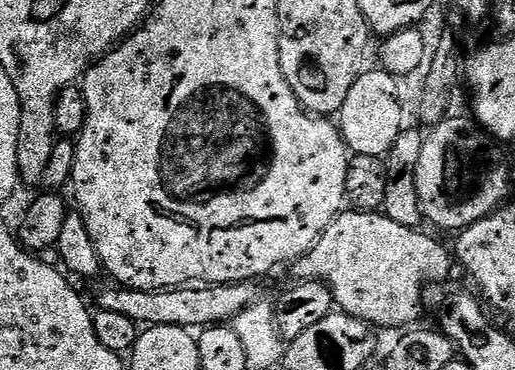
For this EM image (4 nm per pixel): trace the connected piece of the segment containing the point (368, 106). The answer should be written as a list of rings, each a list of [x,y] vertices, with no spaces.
[[[382,68],[366,69],[357,78],[337,116],[340,134],[354,154],[384,157],[404,127],[405,111],[399,106],[396,77]]]

